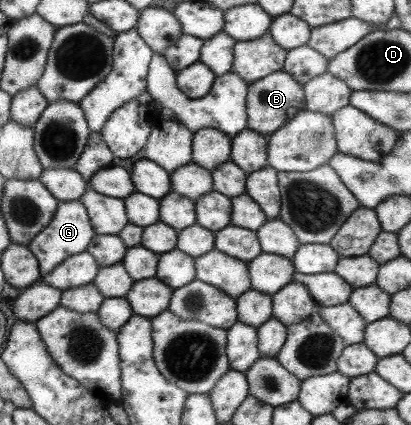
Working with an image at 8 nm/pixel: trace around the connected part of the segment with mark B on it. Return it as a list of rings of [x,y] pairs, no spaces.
[[[280,70],[269,73],[259,80],[248,83],[246,92],[246,129],[268,137],[296,113],[304,111],[303,85],[292,79],[288,73]]]

